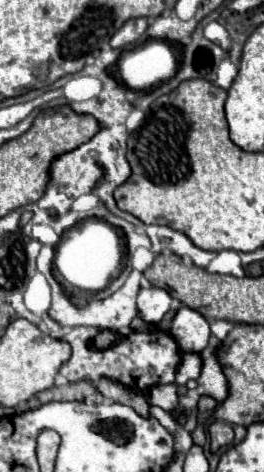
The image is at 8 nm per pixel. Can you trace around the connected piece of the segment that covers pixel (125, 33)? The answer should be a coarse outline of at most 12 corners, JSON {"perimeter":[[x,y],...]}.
{"perimeter":[[148,18],[128,20],[110,40],[112,48],[134,44]]}

